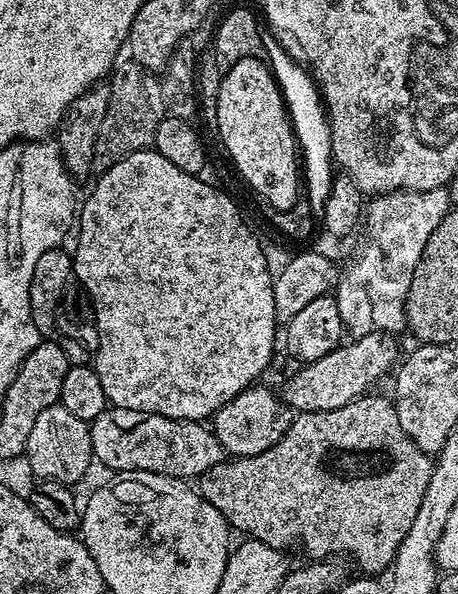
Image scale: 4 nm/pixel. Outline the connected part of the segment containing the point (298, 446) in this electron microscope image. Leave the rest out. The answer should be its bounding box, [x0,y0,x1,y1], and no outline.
[195,395,434,575]

